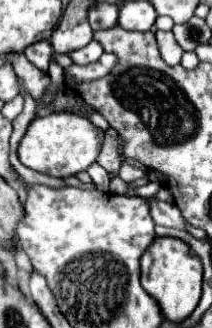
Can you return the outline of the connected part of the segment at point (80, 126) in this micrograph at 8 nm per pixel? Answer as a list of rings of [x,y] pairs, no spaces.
[[[52,112],[48,116],[38,116],[30,122],[28,132],[20,142],[18,156],[22,164],[32,170],[50,174],[54,178],[66,178],[88,170],[88,166],[96,162],[102,142],[104,132],[96,128],[88,118],[70,112]]]

